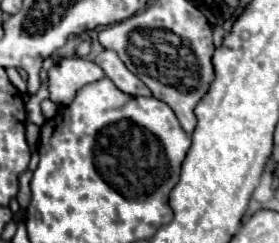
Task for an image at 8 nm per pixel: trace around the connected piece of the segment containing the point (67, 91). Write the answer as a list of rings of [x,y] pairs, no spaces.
[[[70,57],[60,61],[48,71],[50,79],[50,99],[56,105],[70,105],[76,97],[76,93],[94,81],[104,79],[104,71],[90,59]]]

